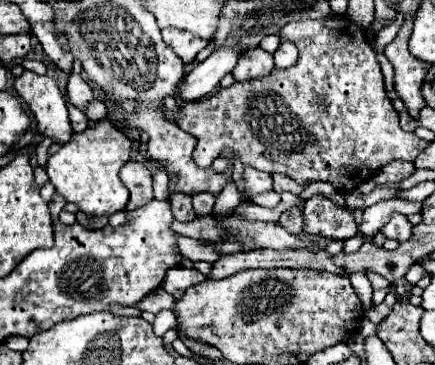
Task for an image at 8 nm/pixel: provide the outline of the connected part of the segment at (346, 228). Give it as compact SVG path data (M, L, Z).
M312 195L304 203L304 231L326 239L346 241L356 235L354 211L324 195Z

